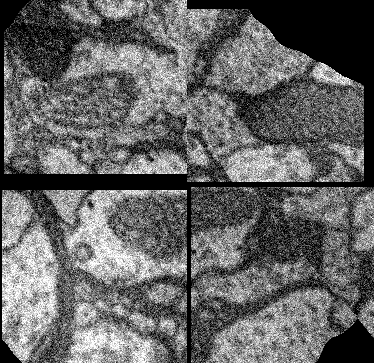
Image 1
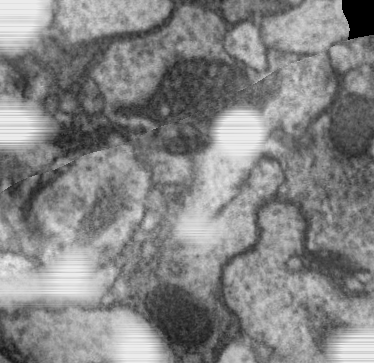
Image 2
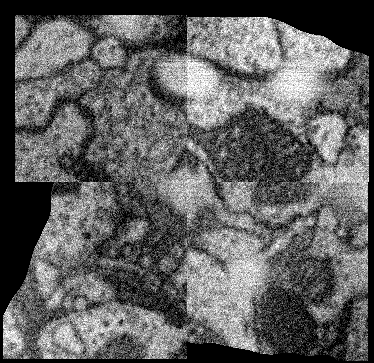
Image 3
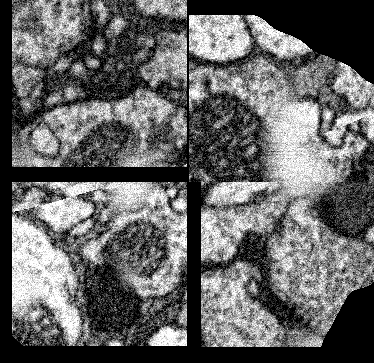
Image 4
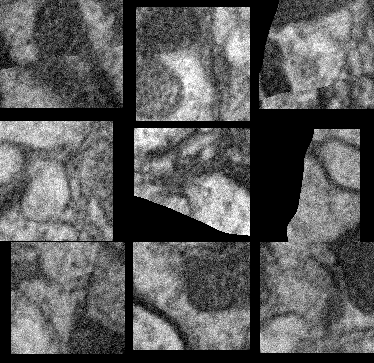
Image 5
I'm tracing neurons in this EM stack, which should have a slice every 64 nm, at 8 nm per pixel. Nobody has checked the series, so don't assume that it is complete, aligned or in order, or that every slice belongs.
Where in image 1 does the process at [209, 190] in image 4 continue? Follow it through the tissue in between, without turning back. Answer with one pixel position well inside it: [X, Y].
[274, 169]

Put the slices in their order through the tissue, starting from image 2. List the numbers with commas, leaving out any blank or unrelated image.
2, 3, 4, 5, 1

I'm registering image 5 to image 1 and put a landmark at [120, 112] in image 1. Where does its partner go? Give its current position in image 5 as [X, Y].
[148, 110]

